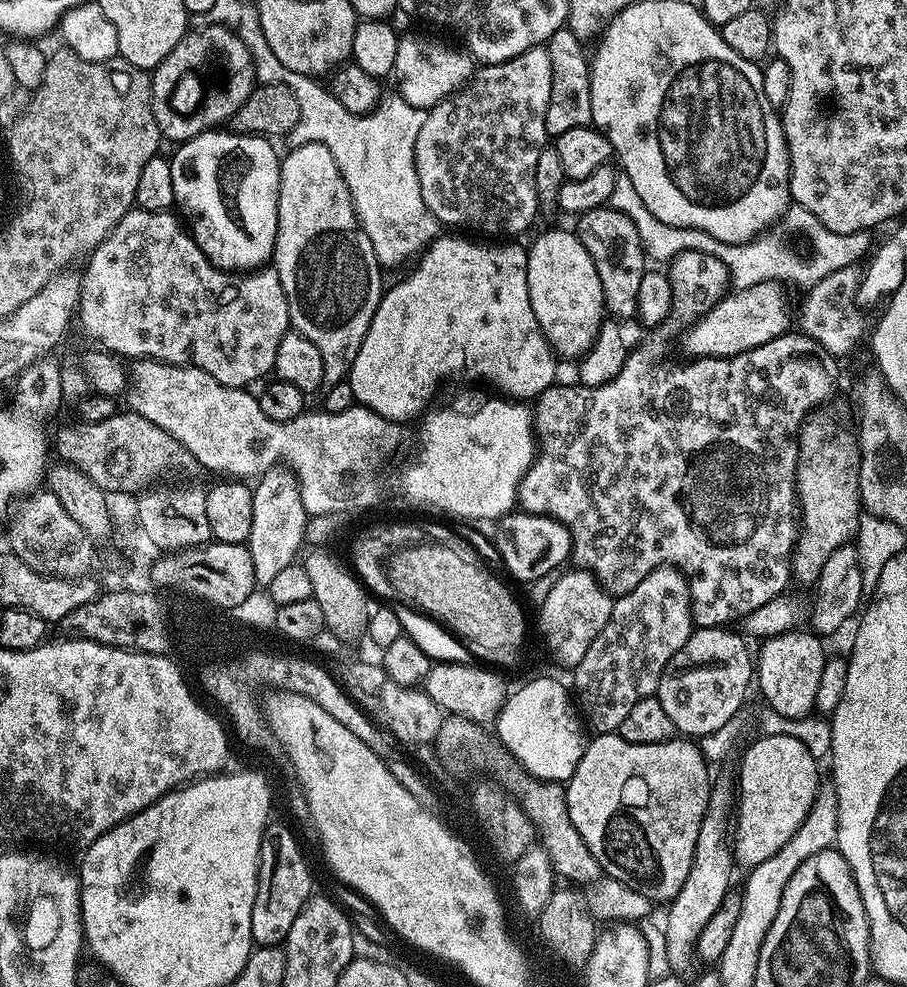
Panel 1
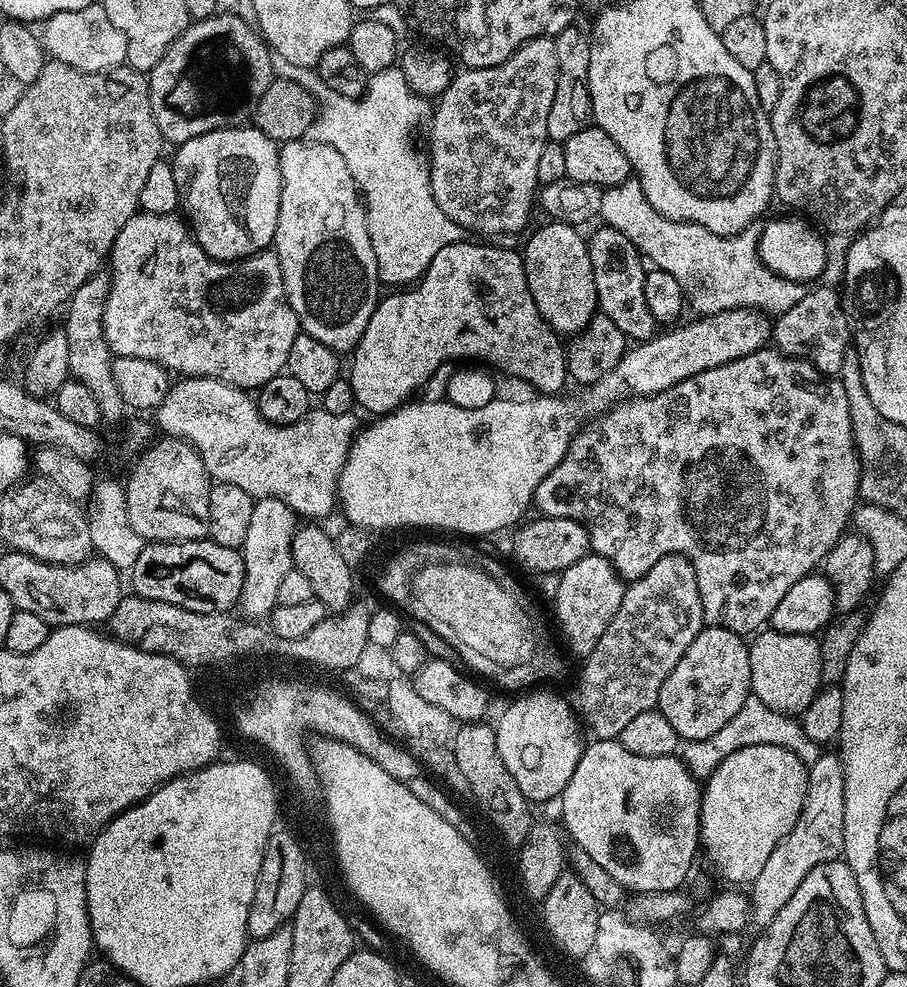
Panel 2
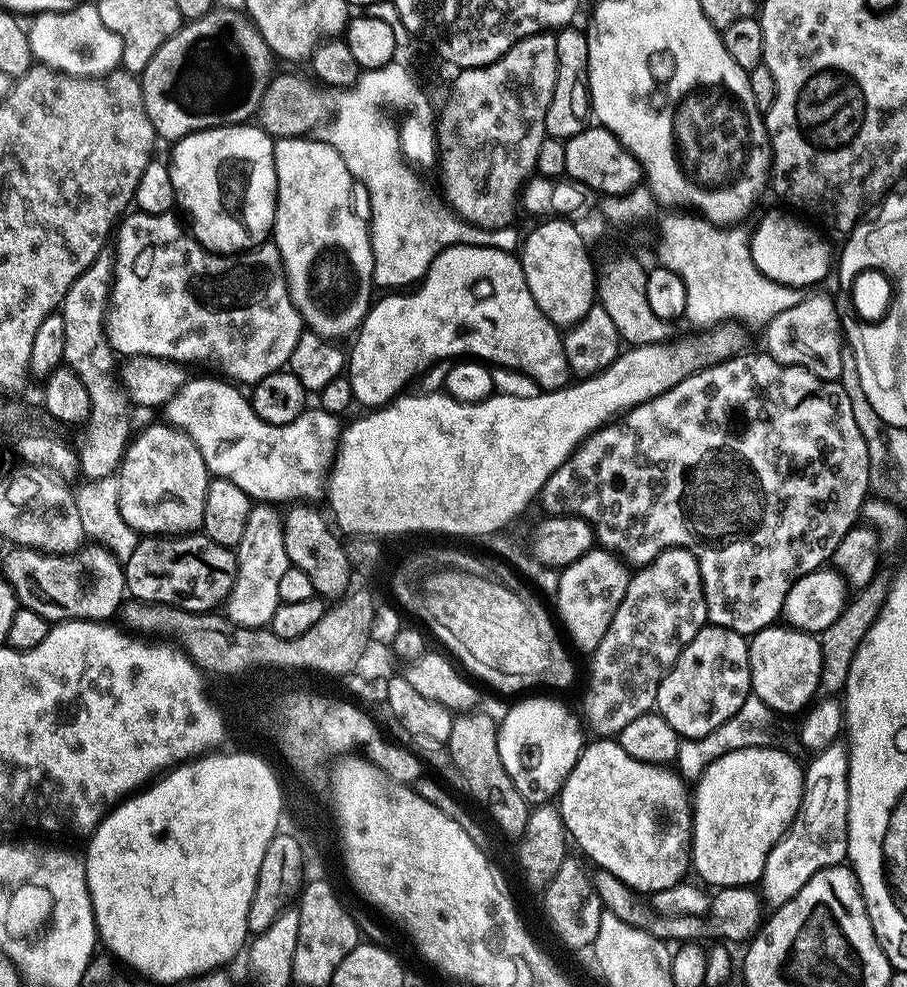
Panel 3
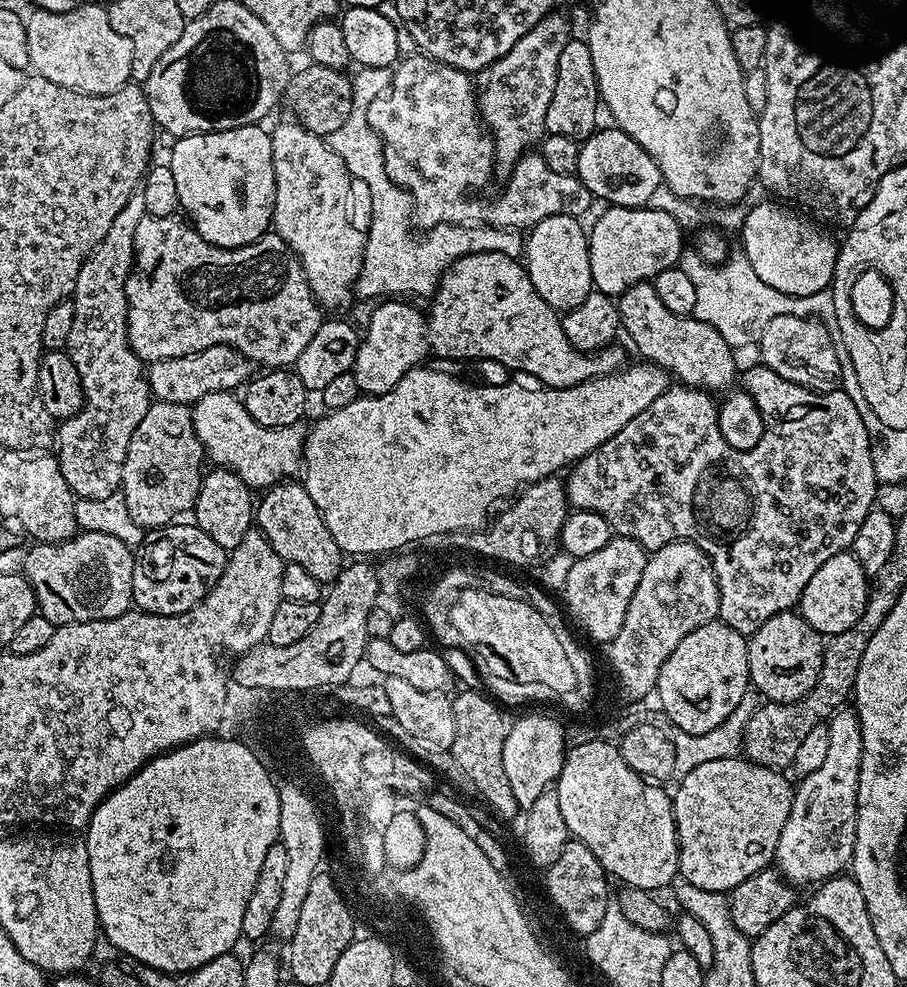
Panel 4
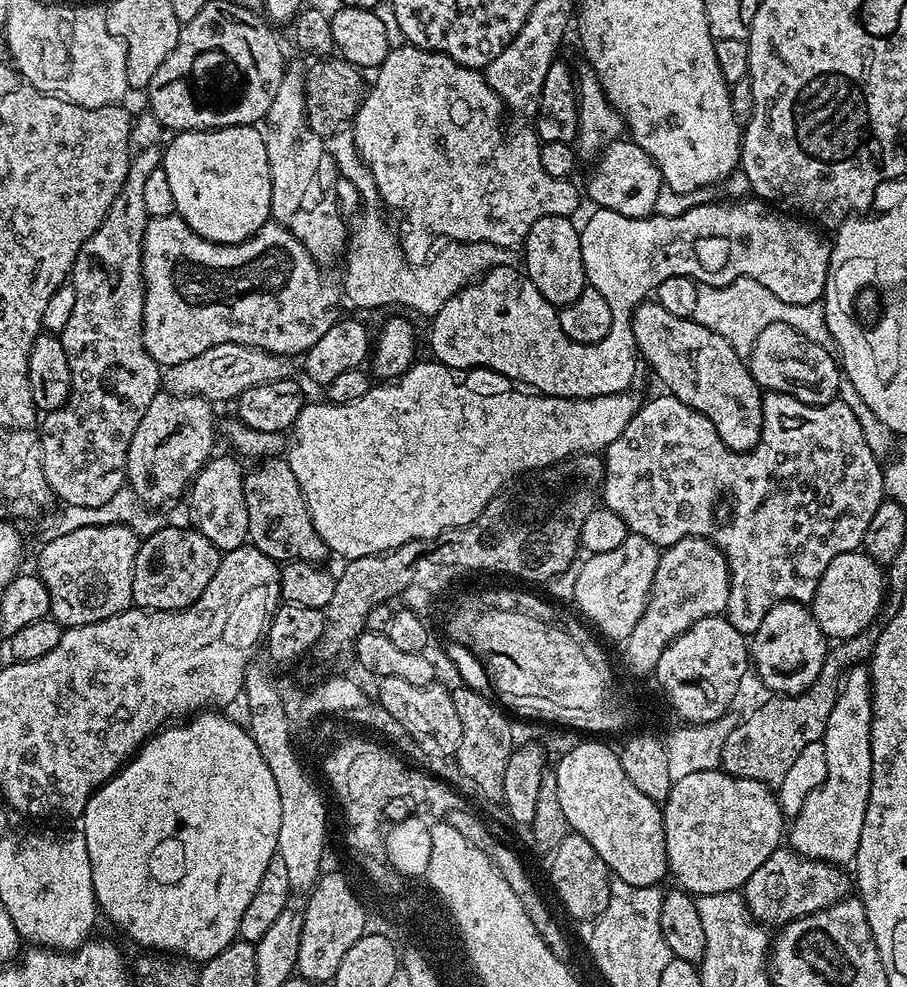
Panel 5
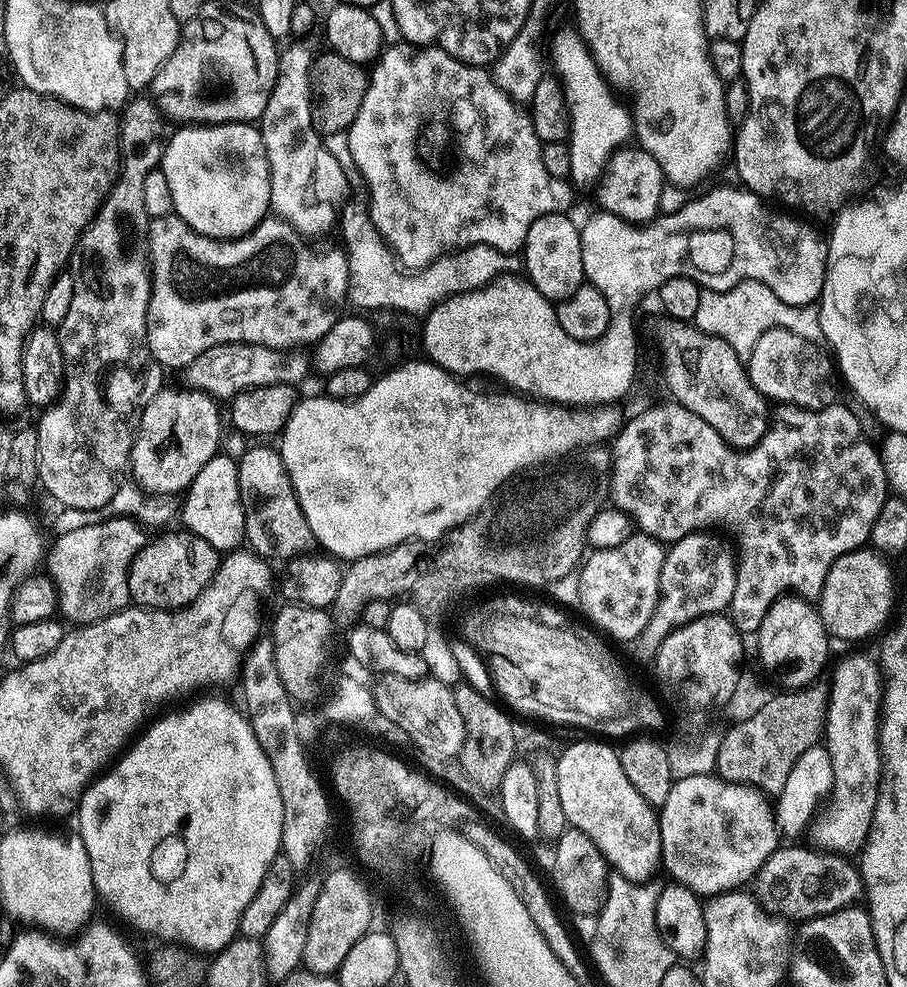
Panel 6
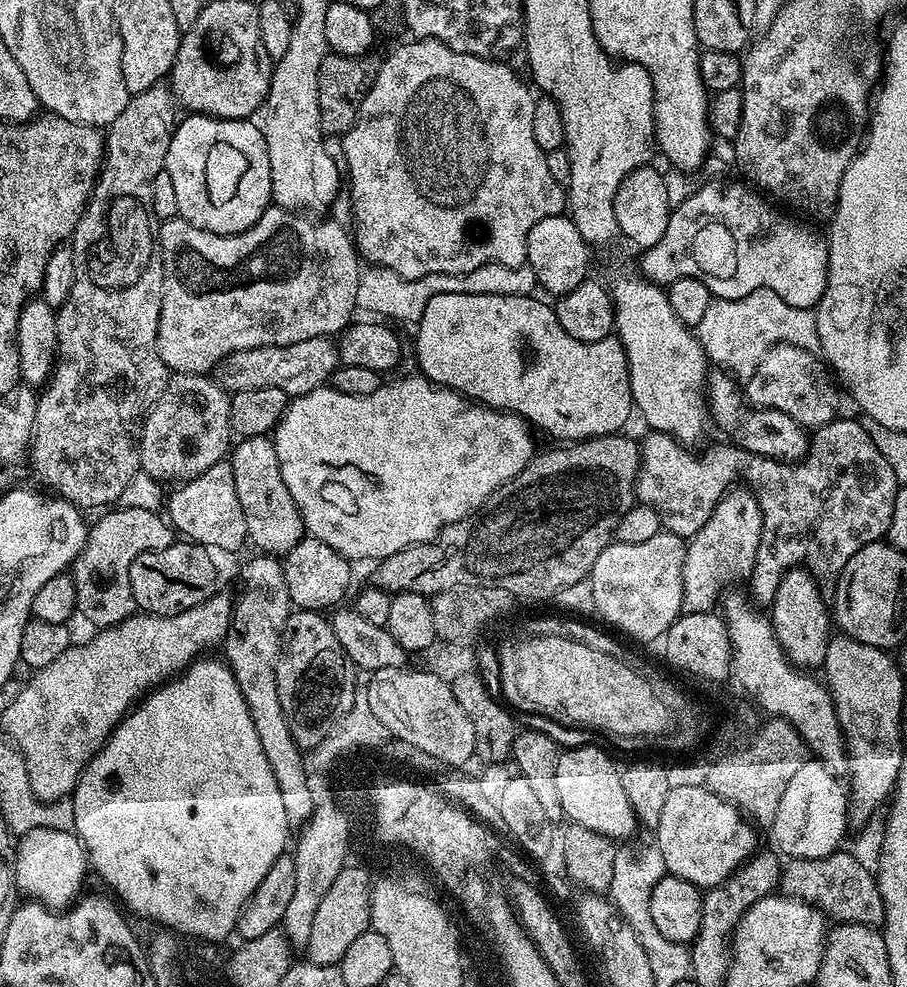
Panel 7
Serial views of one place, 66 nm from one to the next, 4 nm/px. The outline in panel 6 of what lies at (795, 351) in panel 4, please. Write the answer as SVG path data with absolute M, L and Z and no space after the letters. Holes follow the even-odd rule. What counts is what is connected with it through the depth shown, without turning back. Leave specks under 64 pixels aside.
M766 330L766 334L758 338L758 346L754 346L754 350L746 357L748 377L753 386L769 401L781 400L781 405L784 406L819 412L838 400L834 364L826 352L824 357L823 351L825 352L825 349L820 344L811 344L806 338L790 330Z

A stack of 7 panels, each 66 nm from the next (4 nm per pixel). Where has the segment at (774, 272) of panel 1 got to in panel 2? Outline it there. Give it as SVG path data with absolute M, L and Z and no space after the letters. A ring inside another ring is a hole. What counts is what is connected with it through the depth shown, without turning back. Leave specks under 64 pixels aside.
M629 178L623 184L615 184L612 188L603 189L599 219L607 227L626 234L626 238L634 242L634 246L645 261L666 270L666 274L674 274L674 278L681 280L686 289L687 303L696 311L693 313L713 316L715 312L725 312L735 308L755 308L765 313L779 314L794 306L792 288L784 288L784 284L776 284L776 274L760 260L758 246L762 228L759 223L751 224L746 231L736 236L719 236L706 230L706 226L681 220L667 220L656 213L650 202L646 202L646 194L639 180L635 178Z

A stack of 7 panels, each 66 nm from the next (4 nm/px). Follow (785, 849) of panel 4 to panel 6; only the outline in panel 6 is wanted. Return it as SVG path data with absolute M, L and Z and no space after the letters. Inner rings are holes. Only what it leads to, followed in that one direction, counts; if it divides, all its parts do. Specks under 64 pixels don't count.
M844 656L831 669L832 684L827 689L828 704L827 715L824 718L823 735L827 738L826 747L832 755L834 766L834 782L832 793L827 805L828 814L824 822L816 830L816 840L821 849L831 853L839 853L843 857L851 857L863 849L868 841L868 835L872 829L874 810L878 802L882 773L884 770L884 757L881 755L880 731L882 705L884 702L886 680L882 675L882 669L875 659L868 656Z

